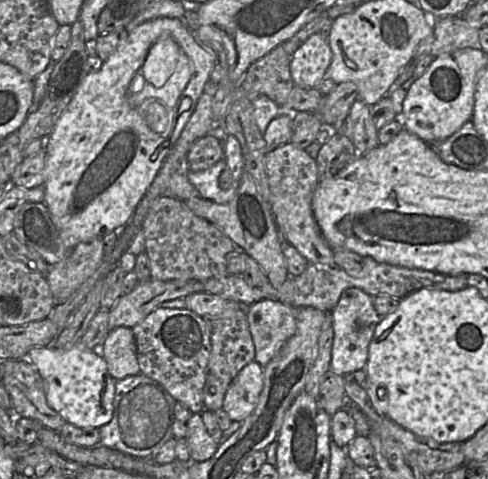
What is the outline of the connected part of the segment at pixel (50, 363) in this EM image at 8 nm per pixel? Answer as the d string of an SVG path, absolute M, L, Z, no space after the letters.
M80 342L70 349L55 346L33 347L27 353L45 383L48 404L66 422L78 427L101 427L111 421L114 411L115 379L110 375L103 356Z

